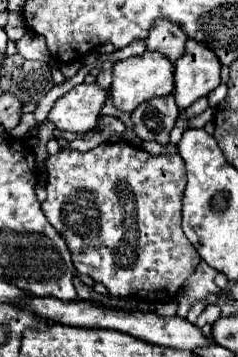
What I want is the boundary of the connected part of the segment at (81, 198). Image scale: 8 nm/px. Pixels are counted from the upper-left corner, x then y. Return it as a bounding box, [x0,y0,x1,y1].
[43,141,201,301]

